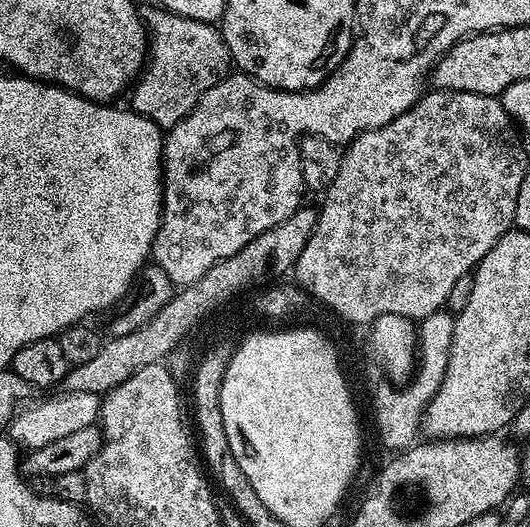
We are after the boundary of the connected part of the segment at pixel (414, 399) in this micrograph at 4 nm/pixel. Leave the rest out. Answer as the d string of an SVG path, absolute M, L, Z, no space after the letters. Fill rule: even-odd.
M445 309L421 319L416 326L416 365L410 375L405 393L392 395L380 408L380 416L376 419L378 434L390 452L401 452L419 437L422 414L426 405L436 396L440 384L448 368L448 356L452 348L452 332L454 331L453 313L446 314Z

